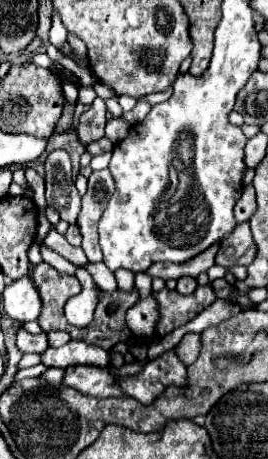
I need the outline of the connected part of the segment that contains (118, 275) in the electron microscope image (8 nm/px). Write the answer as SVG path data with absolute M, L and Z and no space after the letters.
M117 270L115 272L115 280L117 280L121 290L131 290L135 286L133 284L133 272L129 272L129 270Z

